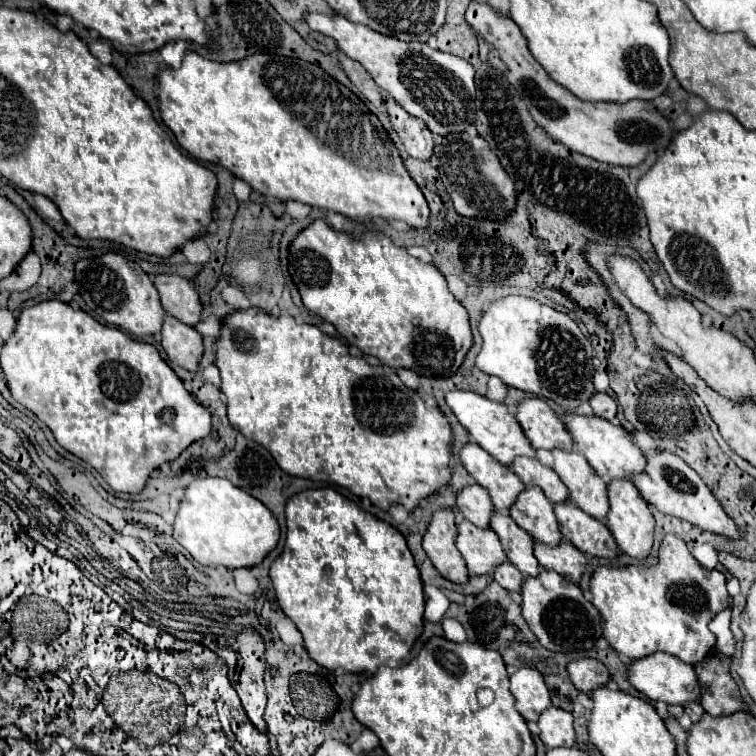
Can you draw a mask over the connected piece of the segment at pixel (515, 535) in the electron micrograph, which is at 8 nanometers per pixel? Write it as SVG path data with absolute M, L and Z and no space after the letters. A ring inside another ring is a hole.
M494 512L490 528L498 534L502 548L508 556L508 560L524 574L524 576L536 576L540 572L540 564L532 554L534 538L526 534L526 530L518 528L514 520L506 514Z

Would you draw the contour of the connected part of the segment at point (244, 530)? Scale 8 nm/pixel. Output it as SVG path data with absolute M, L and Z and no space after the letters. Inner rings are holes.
M202 478L194 480L184 492L174 520L174 540L184 546L198 564L234 570L260 564L262 558L276 548L280 528L260 500L230 484L230 480Z

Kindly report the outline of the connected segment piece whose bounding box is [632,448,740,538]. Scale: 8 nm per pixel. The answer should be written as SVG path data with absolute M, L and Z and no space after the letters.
M660 448L654 456L646 456L646 468L634 474L632 482L638 488L640 496L648 504L658 508L662 514L682 518L690 522L692 526L698 526L702 530L710 530L716 534L724 534L728 538L740 538L740 532L734 520L728 518L728 514L722 510L720 502L714 498L710 488L702 482L702 478L694 470L688 468L688 464L682 458L674 456L672 452Z

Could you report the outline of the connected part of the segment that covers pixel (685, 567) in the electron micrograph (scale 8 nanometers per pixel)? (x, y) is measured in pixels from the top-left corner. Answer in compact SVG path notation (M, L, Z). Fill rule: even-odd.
M664 534L658 560L652 566L598 566L590 578L590 592L602 618L604 638L616 652L640 658L662 650L686 664L700 662L716 646L708 624L728 606L724 574L704 572L686 542L674 534Z

